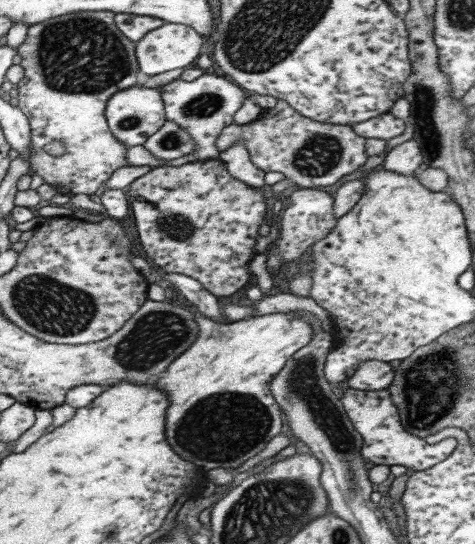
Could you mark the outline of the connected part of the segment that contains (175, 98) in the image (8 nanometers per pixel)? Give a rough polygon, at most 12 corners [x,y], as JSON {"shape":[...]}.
{"shape":[[227,78],[159,87],[167,120],[197,139],[197,160],[221,158],[217,139],[250,92]]}

